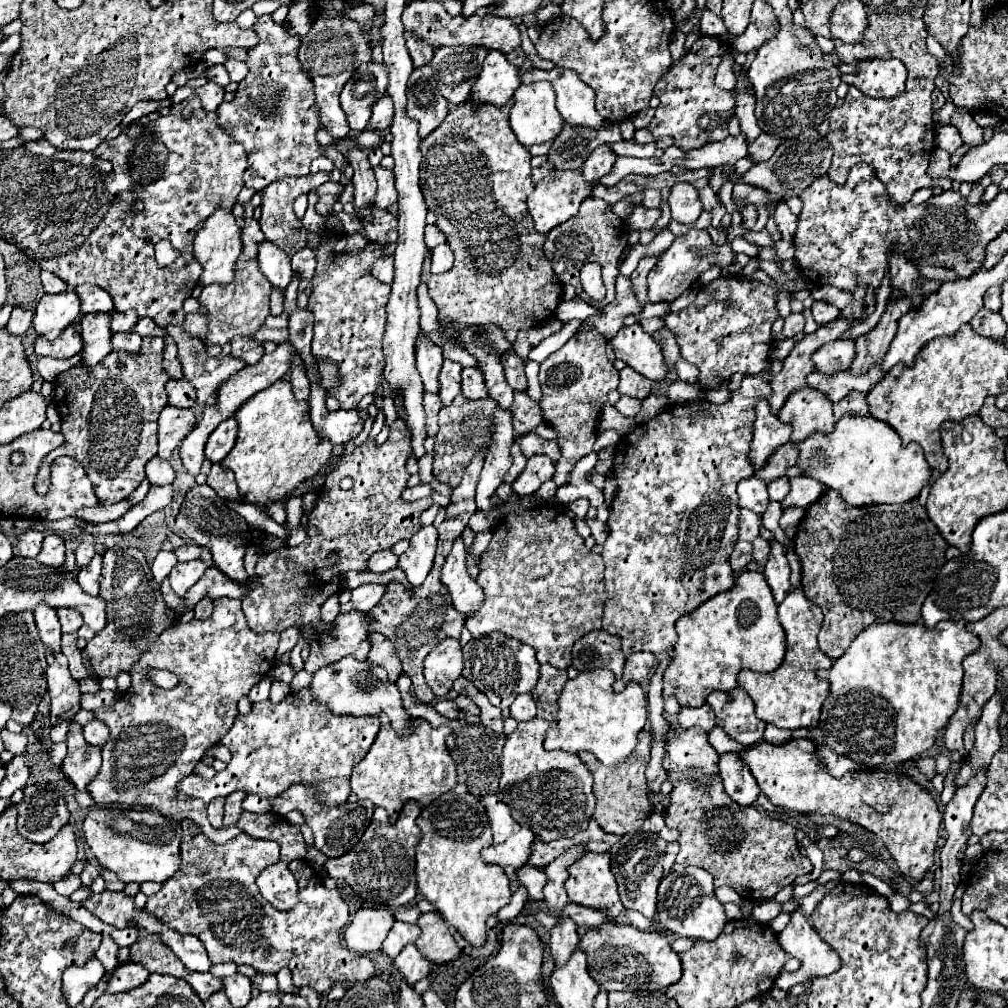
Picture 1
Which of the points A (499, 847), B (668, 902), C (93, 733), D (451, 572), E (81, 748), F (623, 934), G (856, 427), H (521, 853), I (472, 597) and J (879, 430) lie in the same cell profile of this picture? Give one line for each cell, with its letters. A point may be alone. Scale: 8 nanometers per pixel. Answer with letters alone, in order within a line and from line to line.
A H
B
C
D I
E
F
G J

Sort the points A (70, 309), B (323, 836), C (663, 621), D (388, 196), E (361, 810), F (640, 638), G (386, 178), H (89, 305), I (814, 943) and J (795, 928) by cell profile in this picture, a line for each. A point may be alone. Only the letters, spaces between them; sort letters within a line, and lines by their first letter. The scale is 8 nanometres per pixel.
A
B E
C F
D G
H
I J

